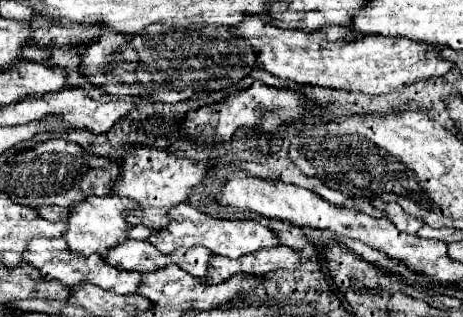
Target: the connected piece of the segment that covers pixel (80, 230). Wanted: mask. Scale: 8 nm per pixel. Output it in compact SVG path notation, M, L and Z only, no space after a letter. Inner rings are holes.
M105 195L105 197L87 197L85 201L79 201L69 207L69 219L67 219L67 231L63 233L63 239L67 241L69 251L77 253L103 253L111 247L115 247L119 241L127 239L127 213L133 211L135 201L119 195Z

